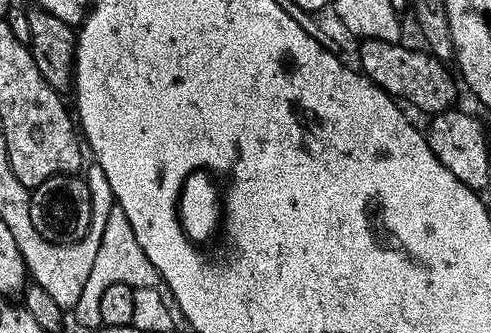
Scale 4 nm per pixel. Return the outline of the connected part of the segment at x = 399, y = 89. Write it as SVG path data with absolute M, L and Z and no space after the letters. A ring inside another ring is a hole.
M367 40L361 44L360 70L379 89L385 90L396 100L409 101L427 117L448 112L457 97L457 87L443 64L426 50L417 51L406 44L390 44L383 40Z

